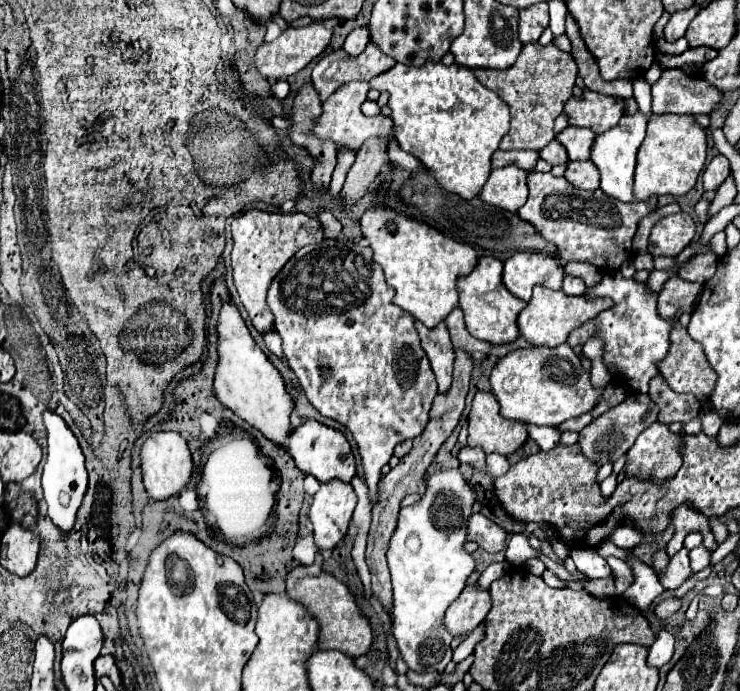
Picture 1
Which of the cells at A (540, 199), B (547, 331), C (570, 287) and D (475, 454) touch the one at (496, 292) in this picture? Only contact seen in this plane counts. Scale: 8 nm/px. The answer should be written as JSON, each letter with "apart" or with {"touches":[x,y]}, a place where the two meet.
{"A":"apart","B":{"touches":[516,319]},"C":"apart","D":"apart"}

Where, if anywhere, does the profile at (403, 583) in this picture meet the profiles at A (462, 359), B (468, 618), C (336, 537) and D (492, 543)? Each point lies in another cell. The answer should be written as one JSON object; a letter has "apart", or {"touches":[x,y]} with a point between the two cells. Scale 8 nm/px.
{"A":{"touches":[387,561]},"B":{"touches":[446,611]},"C":"apart","D":{"touches":[466,526]}}

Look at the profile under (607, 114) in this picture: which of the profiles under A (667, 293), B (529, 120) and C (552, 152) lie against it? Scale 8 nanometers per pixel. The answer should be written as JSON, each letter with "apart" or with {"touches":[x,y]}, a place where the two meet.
{"A":"apart","B":{"touches":[566,102]},"C":"apart"}

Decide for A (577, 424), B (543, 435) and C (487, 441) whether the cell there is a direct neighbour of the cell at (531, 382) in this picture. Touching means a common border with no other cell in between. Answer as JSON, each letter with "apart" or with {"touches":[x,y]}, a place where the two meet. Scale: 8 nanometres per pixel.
{"A":{"touches":[572,417]},"B":{"touches":[542,425]},"C":{"touches":[504,416]}}

